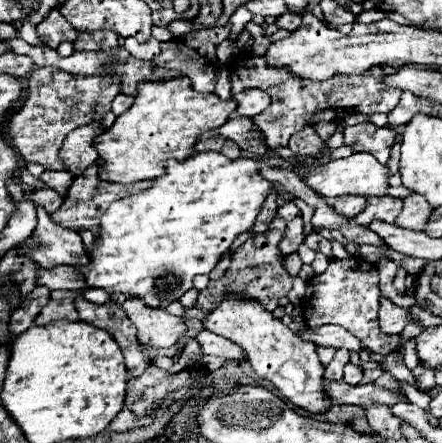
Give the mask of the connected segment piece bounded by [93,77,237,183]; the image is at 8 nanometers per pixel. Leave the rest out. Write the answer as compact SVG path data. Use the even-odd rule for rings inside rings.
M187 77L169 79L169 81L155 81L155 83L139 83L139 95L135 97L135 103L115 119L113 127L101 133L93 145L99 153L99 179L111 181L111 183L135 183L143 179L157 179L161 177L163 161L177 159L185 161L189 155L193 157L193 145L199 141L199 137L205 131L219 129L235 111L235 101L221 101L215 93L197 93L191 89Z

